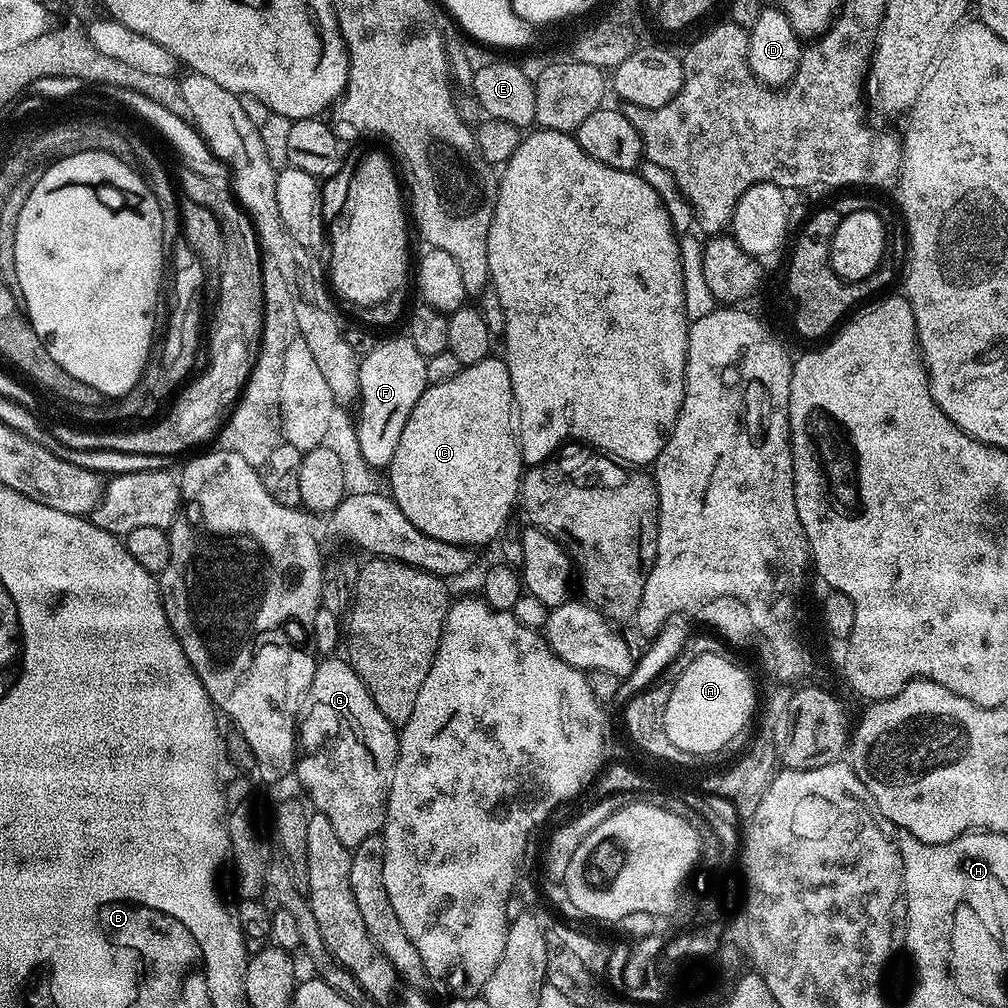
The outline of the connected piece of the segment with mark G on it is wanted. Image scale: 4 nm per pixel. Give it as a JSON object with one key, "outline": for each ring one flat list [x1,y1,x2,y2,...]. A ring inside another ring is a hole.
{"outline":[[324,658,317,663,314,678,304,693,302,711,298,716,299,756,294,776,300,779,303,795,310,804,312,799,311,807,330,818,334,834,338,834,339,840,351,850,366,842,366,838,377,835,388,817,388,791,396,765,398,728,384,717,378,706,374,706,374,698,370,698,366,686,347,659,332,659]]}

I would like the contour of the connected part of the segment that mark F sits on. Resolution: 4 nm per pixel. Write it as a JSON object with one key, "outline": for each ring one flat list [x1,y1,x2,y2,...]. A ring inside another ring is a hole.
{"outline":[[400,334,397,340,383,340,377,343,370,354,360,362,360,398,358,409,359,418,355,421,358,442,361,443,362,457,373,470,387,469,394,458,394,450,398,450,398,438,402,438,402,426,406,426,406,418,410,418,410,410,422,398,424,389,429,385,426,378,426,357,414,350,414,342,410,342,407,335]]}

